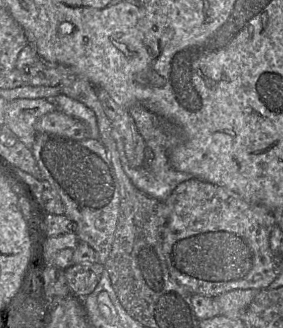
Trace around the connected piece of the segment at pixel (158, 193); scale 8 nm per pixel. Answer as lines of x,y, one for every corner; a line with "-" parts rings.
112,125
110,134
116,144
125,174
137,189
148,196
163,202
177,185
194,178
189,173
179,172
171,167
162,145
151,147
156,156
148,168
132,166
126,157
123,139

